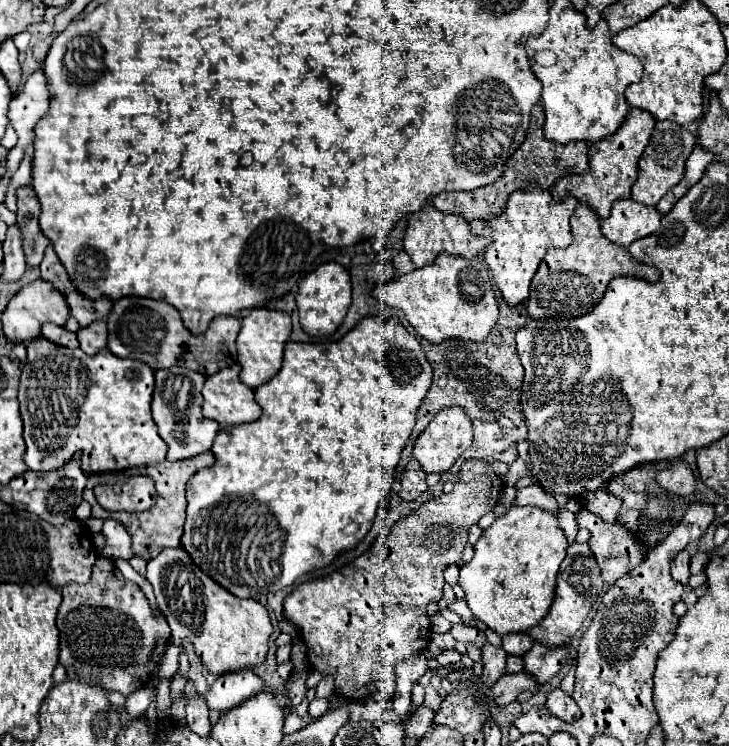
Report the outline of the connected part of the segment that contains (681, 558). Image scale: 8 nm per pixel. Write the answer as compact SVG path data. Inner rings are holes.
M683 550L673 560L673 578L685 586L689 582L689 576L691 576L691 572L689 572L689 554Z

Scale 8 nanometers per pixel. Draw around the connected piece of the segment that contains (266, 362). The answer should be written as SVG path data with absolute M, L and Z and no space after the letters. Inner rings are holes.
M267 308L251 310L249 316L245 316L241 322L241 332L237 338L237 350L239 350L237 362L243 368L241 382L253 390L269 382L281 370L283 350L285 350L285 344L289 342L289 336L291 336L291 316L289 314L267 310Z

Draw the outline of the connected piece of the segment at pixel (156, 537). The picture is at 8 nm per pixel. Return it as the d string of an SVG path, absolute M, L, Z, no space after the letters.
M203 452L201 456L195 456L191 460L183 460L183 462L169 462L169 460L165 460L165 462L159 462L155 466L141 466L139 470L131 470L131 476L149 476L155 482L155 502L153 502L153 506L147 512L141 512L141 514L135 514L135 512L107 512L105 508L99 506L99 502L95 500L93 488L97 486L99 480L109 480L109 476L95 476L95 478L89 476L87 478L87 486L85 486L85 500L91 504L91 516L101 518L101 520L113 518L119 524L123 524L125 530L131 536L133 554L143 558L143 560L151 560L151 558L157 558L157 554L163 548L177 548L179 546L179 540L183 536L185 506L187 506L185 484L187 484L187 480L195 472L199 472L203 468L211 468L213 464L215 464L213 454L211 452Z

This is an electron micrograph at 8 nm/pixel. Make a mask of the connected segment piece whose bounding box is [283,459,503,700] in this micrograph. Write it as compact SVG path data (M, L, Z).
M483 459L465 461L459 472L459 482L449 494L441 494L421 504L413 514L401 518L393 530L379 538L377 544L359 556L355 562L335 570L333 574L297 586L285 598L285 618L291 620L307 644L309 666L325 676L333 676L335 692L347 700L363 700L377 692L393 696L395 692L395 664L421 652L429 640L427 604L439 602L443 596L443 570L463 556L469 526L477 524L481 516L491 512L503 490L503 480Z

